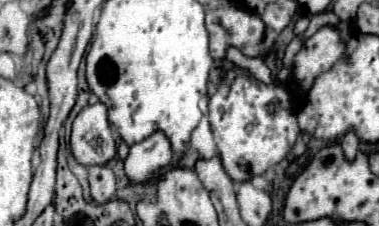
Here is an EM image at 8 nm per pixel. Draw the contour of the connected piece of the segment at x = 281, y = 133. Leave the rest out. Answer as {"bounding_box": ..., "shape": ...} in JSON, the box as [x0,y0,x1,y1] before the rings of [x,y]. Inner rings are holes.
{"bounding_box":[207,76,299,184],"shape":[[[237,76],[231,82],[229,94],[225,94],[221,102],[217,102],[217,96],[211,96],[207,118],[211,122],[223,168],[237,184],[249,182],[253,176],[279,164],[299,136],[291,94],[283,94],[283,90],[261,84],[255,78]]]}

